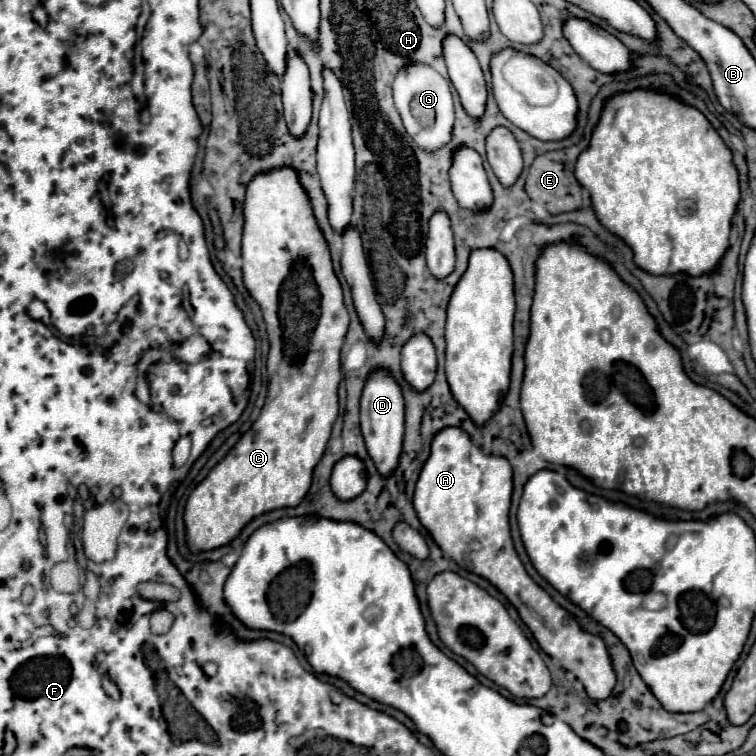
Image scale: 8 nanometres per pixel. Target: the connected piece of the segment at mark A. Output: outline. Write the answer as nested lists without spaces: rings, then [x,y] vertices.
[[[443,427],[431,441],[431,455],[425,461],[421,475],[415,485],[415,497],[413,505],[415,511],[421,519],[421,523],[427,527],[435,543],[463,569],[469,569],[485,579],[489,579],[519,611],[523,623],[531,629],[535,641],[539,647],[549,653],[549,657],[559,659],[561,665],[571,671],[583,685],[585,691],[591,699],[607,699],[609,693],[615,687],[615,671],[611,665],[611,657],[607,653],[605,641],[595,635],[587,633],[581,629],[581,625],[575,621],[573,615],[567,613],[559,603],[555,603],[545,589],[541,589],[525,571],[513,541],[509,533],[509,505],[511,505],[511,491],[513,491],[513,481],[511,481],[511,465],[505,457],[483,457],[481,451],[471,443],[469,435],[461,427]]]

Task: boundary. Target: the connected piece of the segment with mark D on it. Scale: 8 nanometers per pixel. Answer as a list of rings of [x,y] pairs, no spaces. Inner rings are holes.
[[[379,367],[369,373],[363,393],[361,393],[361,431],[365,437],[367,451],[371,459],[375,461],[381,475],[387,477],[391,469],[395,469],[401,445],[403,445],[403,415],[405,415],[405,401],[399,383],[393,379],[393,375]]]

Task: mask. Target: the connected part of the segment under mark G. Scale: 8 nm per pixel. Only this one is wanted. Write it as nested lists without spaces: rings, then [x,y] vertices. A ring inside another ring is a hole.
[[[427,63],[405,65],[403,69],[399,69],[393,81],[393,99],[407,133],[419,147],[431,151],[443,147],[451,139],[451,127],[453,127],[451,85],[445,77],[441,77],[439,71],[431,69]]]

